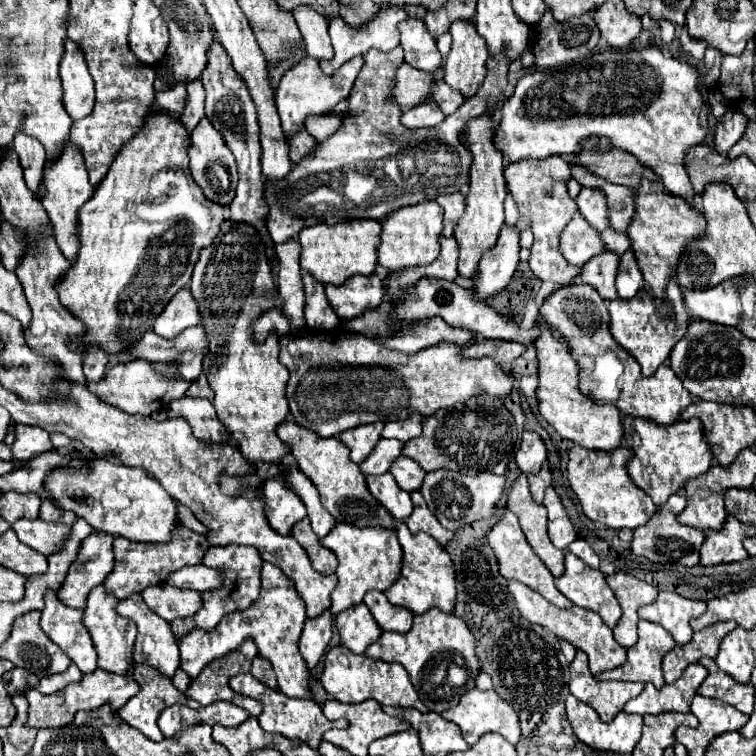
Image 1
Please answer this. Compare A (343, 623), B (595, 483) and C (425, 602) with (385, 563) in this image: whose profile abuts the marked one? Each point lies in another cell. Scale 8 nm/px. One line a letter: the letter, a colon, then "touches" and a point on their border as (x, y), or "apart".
A: touches (348, 607)
B: apart
C: touches (401, 561)

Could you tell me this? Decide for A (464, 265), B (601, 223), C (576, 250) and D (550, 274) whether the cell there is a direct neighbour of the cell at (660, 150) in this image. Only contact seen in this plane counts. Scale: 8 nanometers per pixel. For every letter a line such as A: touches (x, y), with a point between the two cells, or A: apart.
A: touches (494, 143)
B: apart
C: apart
D: touches (541, 158)

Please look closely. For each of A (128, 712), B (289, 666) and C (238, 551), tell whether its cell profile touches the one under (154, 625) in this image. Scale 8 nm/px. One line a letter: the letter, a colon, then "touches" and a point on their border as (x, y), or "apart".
A: touches (154, 668)
B: touches (179, 654)
C: touches (173, 631)

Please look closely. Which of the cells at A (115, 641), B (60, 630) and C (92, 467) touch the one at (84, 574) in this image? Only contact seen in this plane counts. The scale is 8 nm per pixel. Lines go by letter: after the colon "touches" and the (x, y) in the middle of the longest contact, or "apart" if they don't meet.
A: touches (88, 593)
B: touches (65, 604)
C: touches (105, 532)

